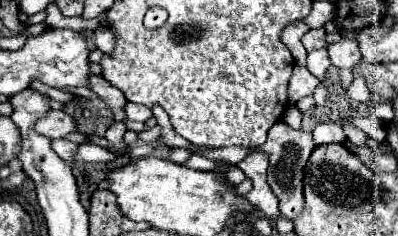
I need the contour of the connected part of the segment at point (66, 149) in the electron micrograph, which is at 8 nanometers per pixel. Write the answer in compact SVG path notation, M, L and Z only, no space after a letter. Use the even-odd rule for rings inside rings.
M52 140L52 148L56 150L56 154L66 160L68 164L74 160L76 152L78 152L78 144L70 142L70 140Z

